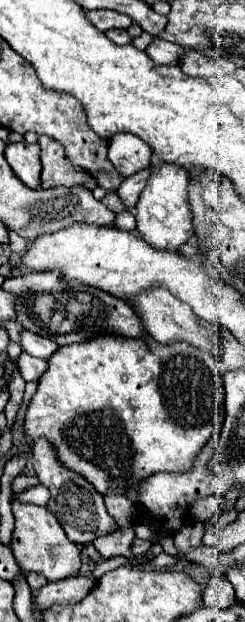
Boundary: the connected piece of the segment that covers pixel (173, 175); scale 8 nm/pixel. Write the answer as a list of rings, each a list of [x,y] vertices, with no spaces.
[[[154,161],[152,167],[154,167],[154,171],[152,171],[148,183],[146,183],[146,189],[140,195],[138,205],[136,205],[138,233],[154,249],[176,251],[188,239],[194,237],[192,209],[190,209],[190,203],[188,203],[190,173],[184,167],[170,165],[170,163],[158,163],[158,161]]]

